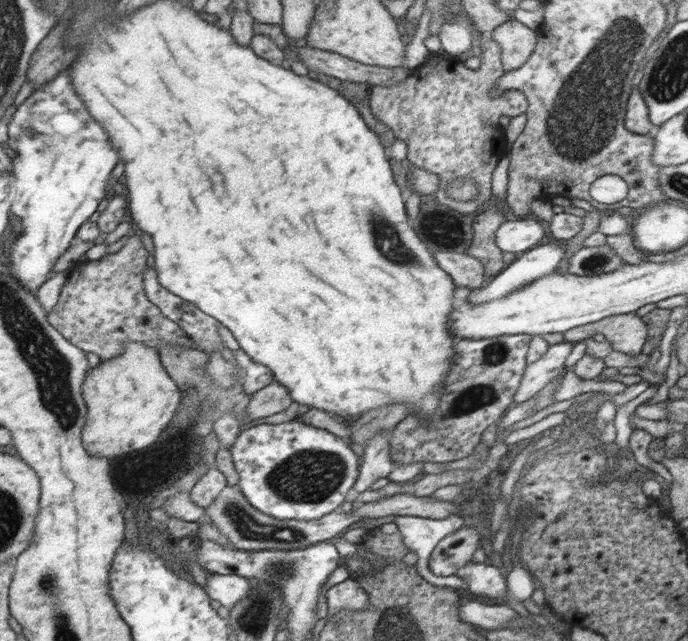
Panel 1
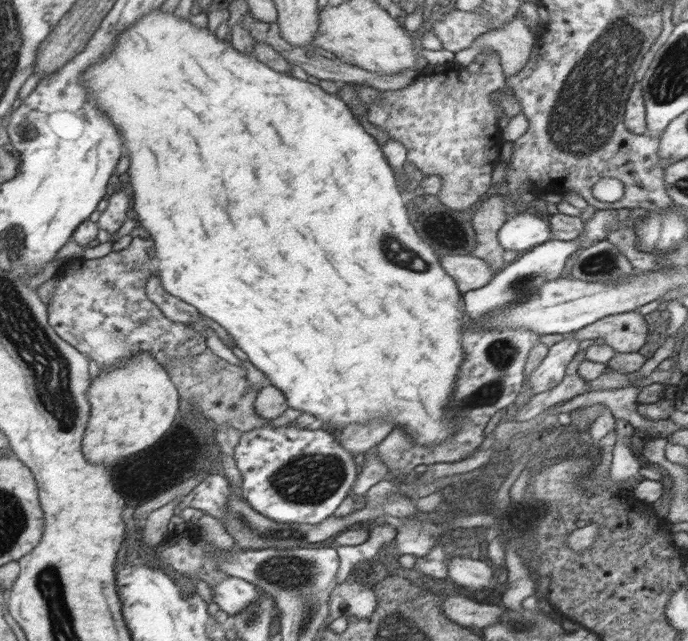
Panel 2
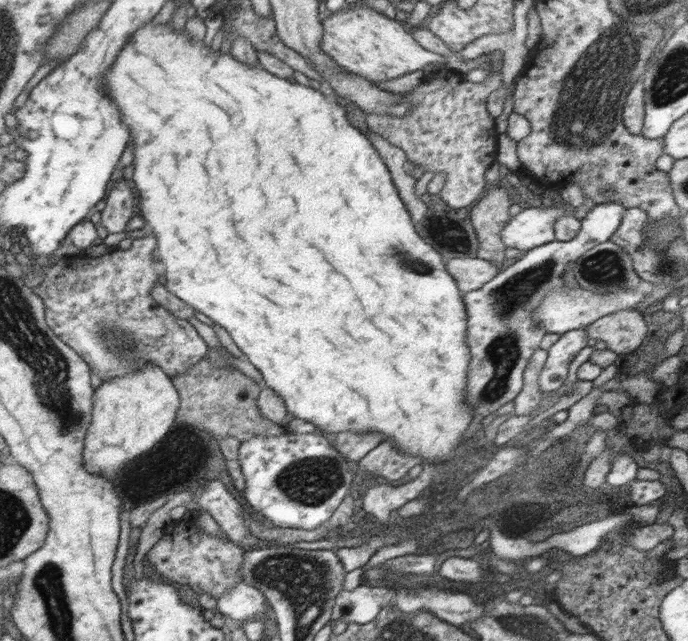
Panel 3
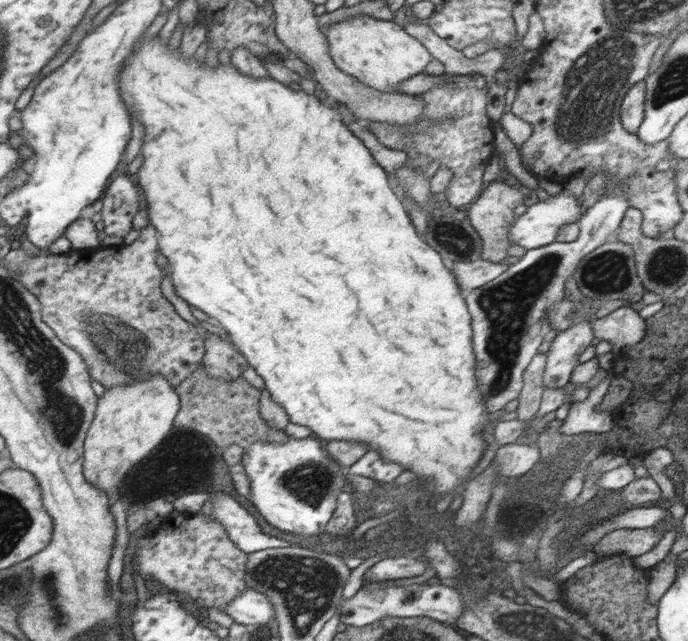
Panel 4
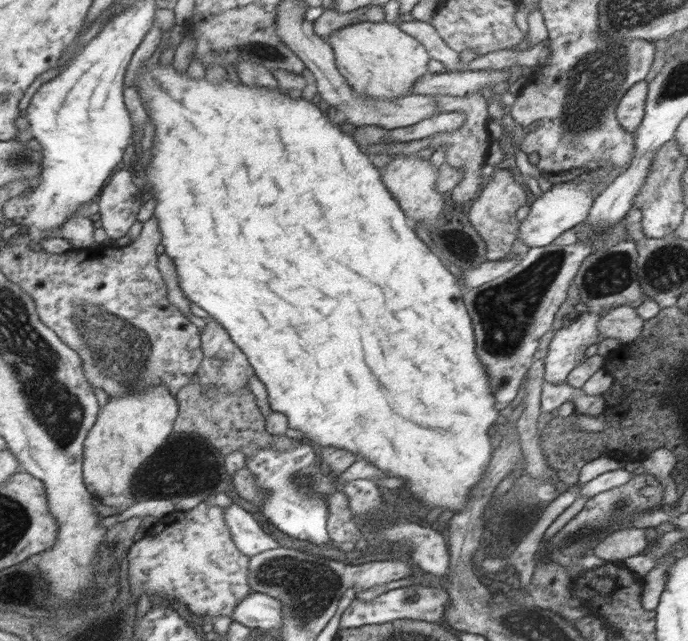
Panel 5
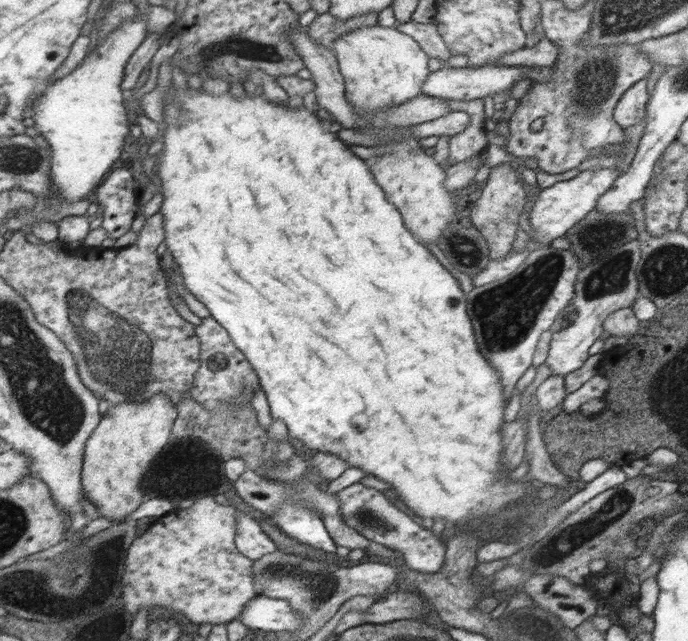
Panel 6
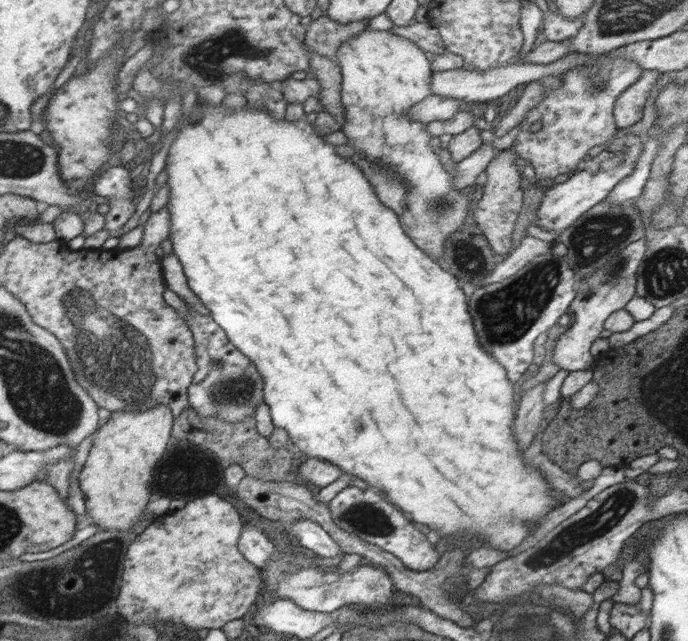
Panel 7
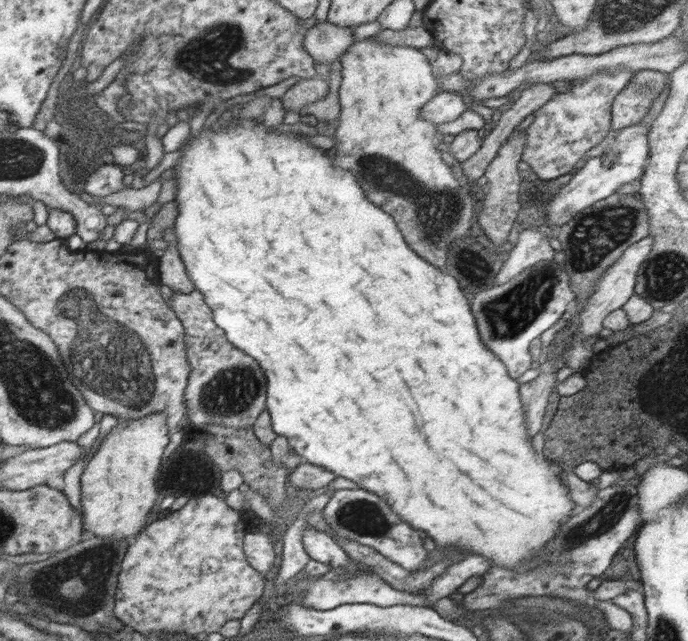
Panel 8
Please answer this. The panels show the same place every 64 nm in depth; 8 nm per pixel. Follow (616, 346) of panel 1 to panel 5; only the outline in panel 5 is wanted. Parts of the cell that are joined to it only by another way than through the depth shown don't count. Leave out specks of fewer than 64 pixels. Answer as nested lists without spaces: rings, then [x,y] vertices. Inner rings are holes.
[[[624,305],[612,309],[599,320],[599,334],[605,338],[617,338],[620,344],[632,342],[641,332],[645,320],[638,316],[635,308]]]

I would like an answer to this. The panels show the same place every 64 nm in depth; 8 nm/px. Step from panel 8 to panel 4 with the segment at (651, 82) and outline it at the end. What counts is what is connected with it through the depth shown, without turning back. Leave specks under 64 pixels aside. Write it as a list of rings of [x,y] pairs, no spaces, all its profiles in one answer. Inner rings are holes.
[[[637,82],[625,94],[620,110],[620,119],[624,129],[630,134],[638,132],[645,116],[646,83]]]

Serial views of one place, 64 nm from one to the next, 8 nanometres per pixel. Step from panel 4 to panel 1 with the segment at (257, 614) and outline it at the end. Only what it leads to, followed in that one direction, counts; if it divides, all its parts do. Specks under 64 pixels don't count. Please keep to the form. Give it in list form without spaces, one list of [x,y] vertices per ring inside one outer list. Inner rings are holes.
[[[207,573],[205,592],[212,601],[220,602],[230,609],[248,595],[252,583],[247,578],[236,575]]]

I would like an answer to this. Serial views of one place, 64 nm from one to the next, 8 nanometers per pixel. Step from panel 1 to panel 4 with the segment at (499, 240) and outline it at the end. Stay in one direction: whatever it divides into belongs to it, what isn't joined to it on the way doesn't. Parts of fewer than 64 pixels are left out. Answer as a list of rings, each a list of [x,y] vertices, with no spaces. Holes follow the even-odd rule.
[[[562,188],[558,194],[536,202],[516,217],[509,239],[512,245],[518,244],[527,250],[547,246],[556,240],[565,224],[579,222],[582,215],[582,197]]]

